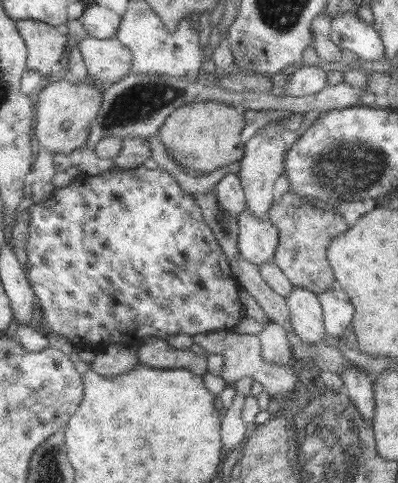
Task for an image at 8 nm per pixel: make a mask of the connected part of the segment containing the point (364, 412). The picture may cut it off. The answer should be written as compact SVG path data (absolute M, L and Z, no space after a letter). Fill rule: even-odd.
M348 368L341 375L343 381L343 391L351 399L354 409L362 415L362 419L370 425L374 422L374 390L371 379L363 372L356 368Z

